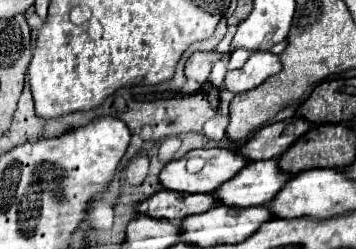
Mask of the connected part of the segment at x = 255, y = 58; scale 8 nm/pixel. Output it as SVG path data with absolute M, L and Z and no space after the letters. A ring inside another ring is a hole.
M258 51L244 63L242 69L226 73L224 89L232 91L234 95L246 93L250 89L256 89L268 77L276 75L280 69L282 69L282 63L280 63L278 55L268 53L268 51Z

